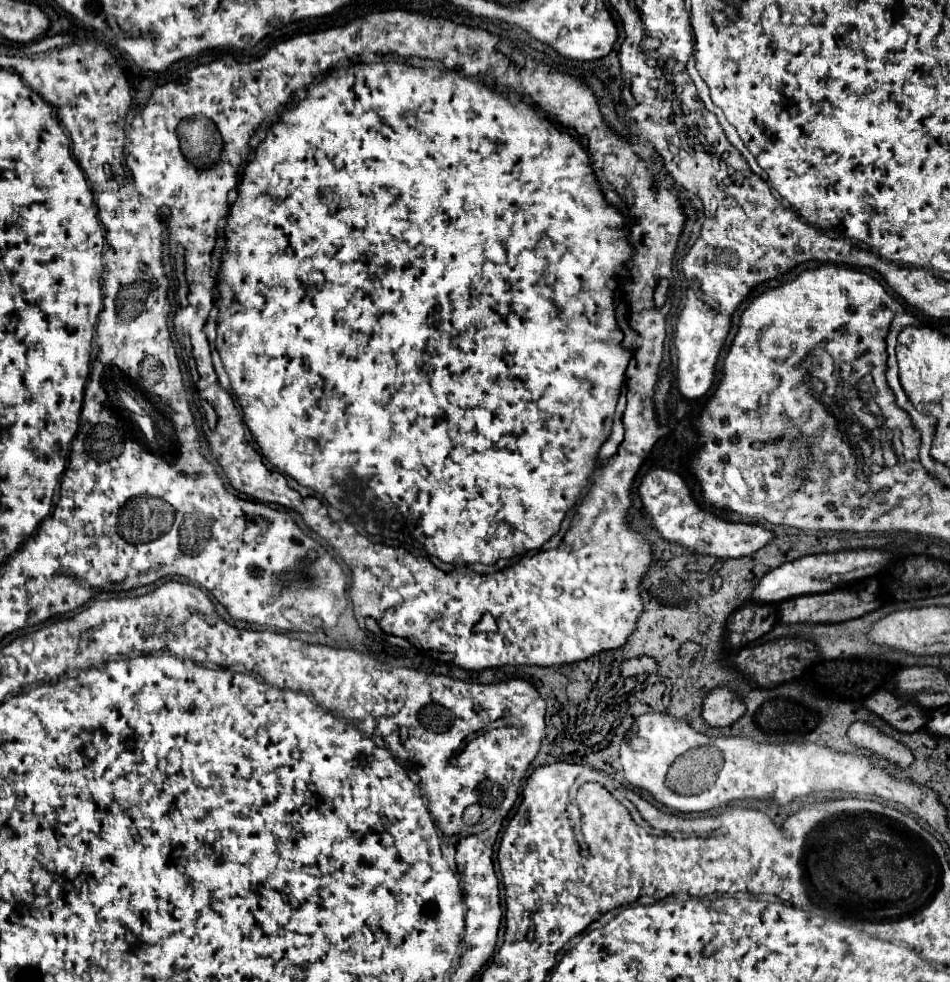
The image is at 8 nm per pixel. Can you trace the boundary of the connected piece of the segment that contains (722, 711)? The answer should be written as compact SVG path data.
M716 687L704 699L702 717L712 727L726 727L742 717L744 711L746 705L738 693L734 693L730 687Z

